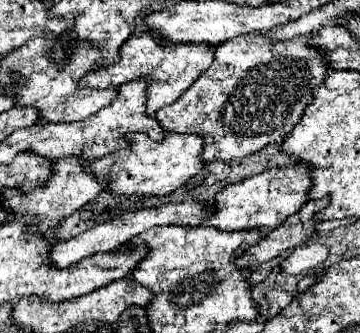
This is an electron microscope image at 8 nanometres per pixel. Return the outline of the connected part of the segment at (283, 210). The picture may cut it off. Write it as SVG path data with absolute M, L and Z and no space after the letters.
M293 165L283 169L269 169L261 175L249 177L237 185L227 185L221 193L217 193L215 215L207 221L207 225L217 227L221 231L239 231L251 227L279 227L287 217L297 213L309 201L309 189L313 185L313 177L309 173L309 165Z

